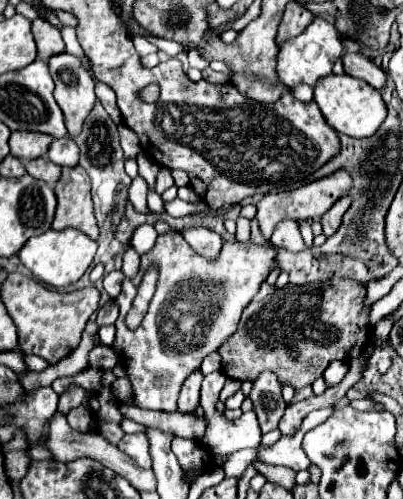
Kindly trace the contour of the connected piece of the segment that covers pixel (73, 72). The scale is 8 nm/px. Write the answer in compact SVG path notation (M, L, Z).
M58 53L48 61L52 79L56 83L54 97L64 111L68 133L74 137L80 133L86 115L92 111L96 93L94 93L94 79L84 69L82 61L70 53Z

